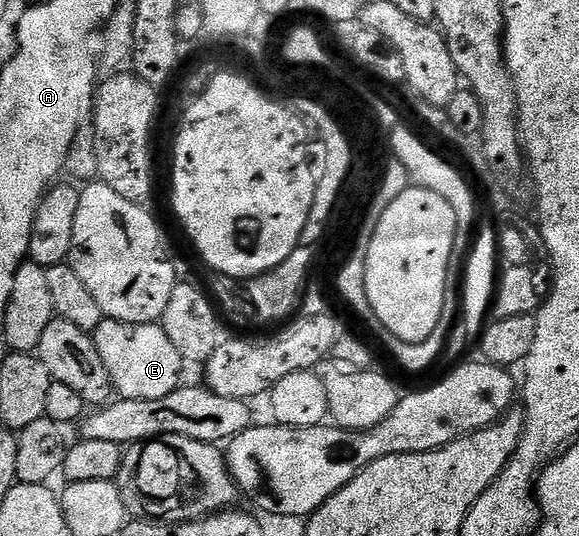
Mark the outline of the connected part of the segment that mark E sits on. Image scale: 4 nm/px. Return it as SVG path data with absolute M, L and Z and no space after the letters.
M105 318L91 337L97 345L99 356L103 356L103 364L111 376L114 391L122 399L159 400L181 386L180 368L183 359L179 356L179 352L175 352L175 344L167 340L167 332L161 329L160 325L136 326L130 322L117 322L114 318Z

